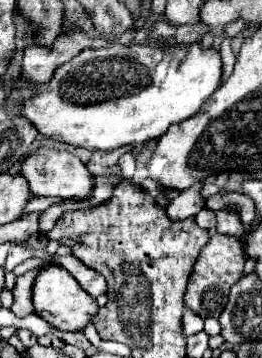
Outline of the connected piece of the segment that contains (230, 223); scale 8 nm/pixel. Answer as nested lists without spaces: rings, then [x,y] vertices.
[[[221,209],[221,211],[215,211],[215,229],[217,233],[223,233],[223,235],[233,235],[233,237],[241,237],[243,235],[243,225],[237,217],[237,213],[233,211],[227,211],[227,209]]]

